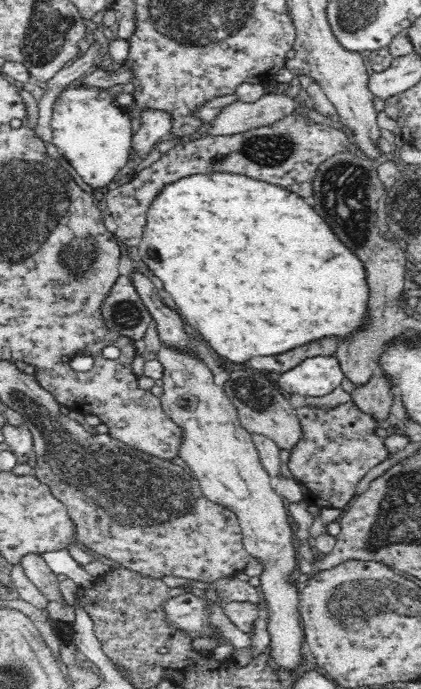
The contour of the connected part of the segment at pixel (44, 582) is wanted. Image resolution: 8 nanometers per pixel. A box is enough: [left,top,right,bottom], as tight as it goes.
[19,553,63,602]

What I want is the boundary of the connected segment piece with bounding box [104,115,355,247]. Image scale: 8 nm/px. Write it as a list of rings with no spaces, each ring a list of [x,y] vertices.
[[[294,115],[275,122],[272,126],[258,127],[231,135],[202,136],[201,139],[180,142],[159,160],[140,170],[126,184],[122,184],[105,194],[105,208],[116,222],[114,235],[123,246],[139,247],[142,242],[146,216],[152,202],[164,188],[194,175],[226,173],[242,175],[249,179],[285,188],[290,184],[310,181],[322,160],[336,152],[355,151],[344,131],[320,123],[304,125],[294,119]]]

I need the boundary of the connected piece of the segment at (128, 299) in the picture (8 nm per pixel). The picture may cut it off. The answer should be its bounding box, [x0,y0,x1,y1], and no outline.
[100,275,152,341]

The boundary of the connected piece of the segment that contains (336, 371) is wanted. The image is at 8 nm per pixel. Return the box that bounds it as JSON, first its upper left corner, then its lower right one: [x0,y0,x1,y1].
[278,356,345,396]

